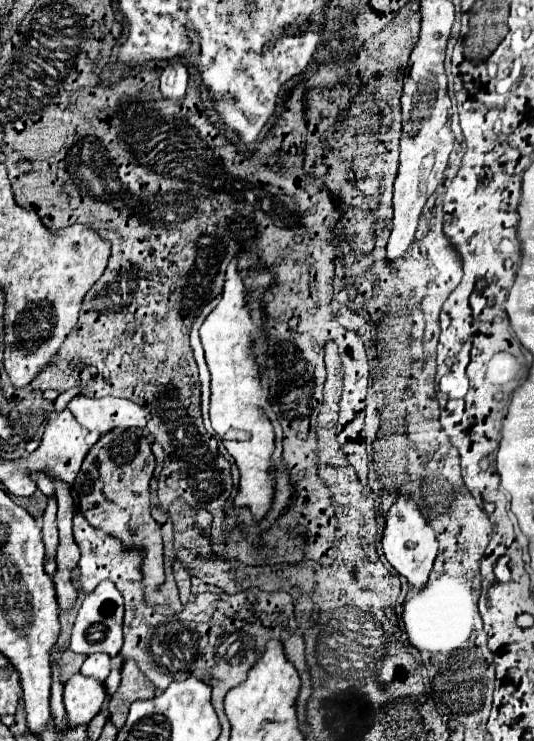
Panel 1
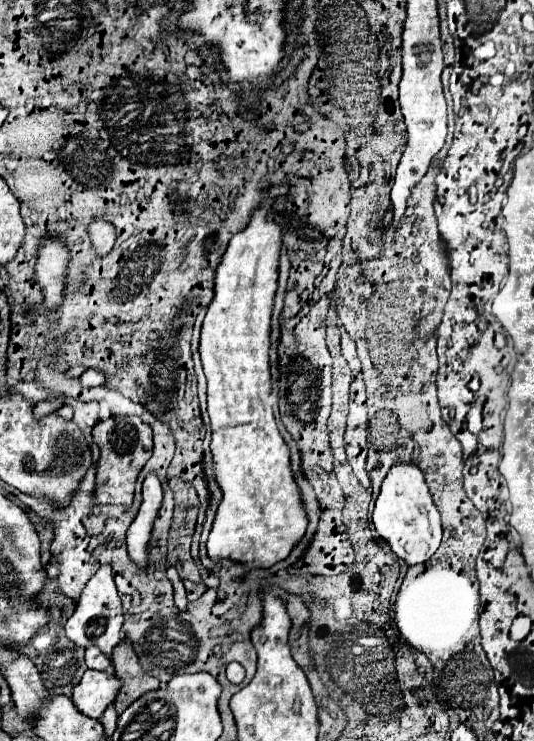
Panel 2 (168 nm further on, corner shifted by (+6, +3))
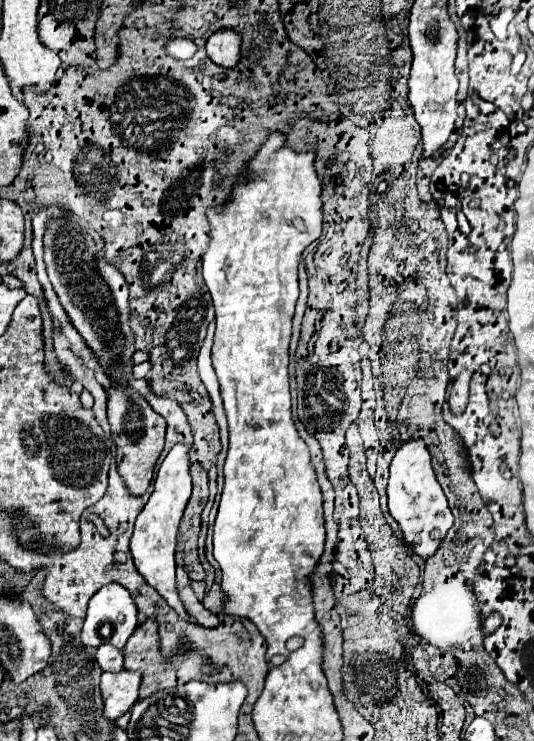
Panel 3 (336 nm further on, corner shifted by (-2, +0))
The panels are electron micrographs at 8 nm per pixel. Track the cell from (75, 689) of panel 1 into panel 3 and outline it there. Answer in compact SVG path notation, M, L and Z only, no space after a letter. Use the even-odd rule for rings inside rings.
M117 672L101 674L101 696L103 696L103 712L107 720L117 720L125 714L137 700L137 690L141 684L141 672Z

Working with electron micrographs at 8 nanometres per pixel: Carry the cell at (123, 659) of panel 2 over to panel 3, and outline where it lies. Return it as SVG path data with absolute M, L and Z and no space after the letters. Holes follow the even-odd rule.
M153 618L139 624L133 636L129 636L123 648L123 656L125 656L125 670L137 670L143 674L141 688L139 688L139 700L159 690L175 686L177 682L175 670L159 654L157 622Z

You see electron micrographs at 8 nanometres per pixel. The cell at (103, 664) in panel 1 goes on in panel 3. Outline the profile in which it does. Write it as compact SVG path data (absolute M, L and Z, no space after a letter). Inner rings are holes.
M101 644L97 648L95 660L105 672L121 672L123 670L123 652L109 644Z

